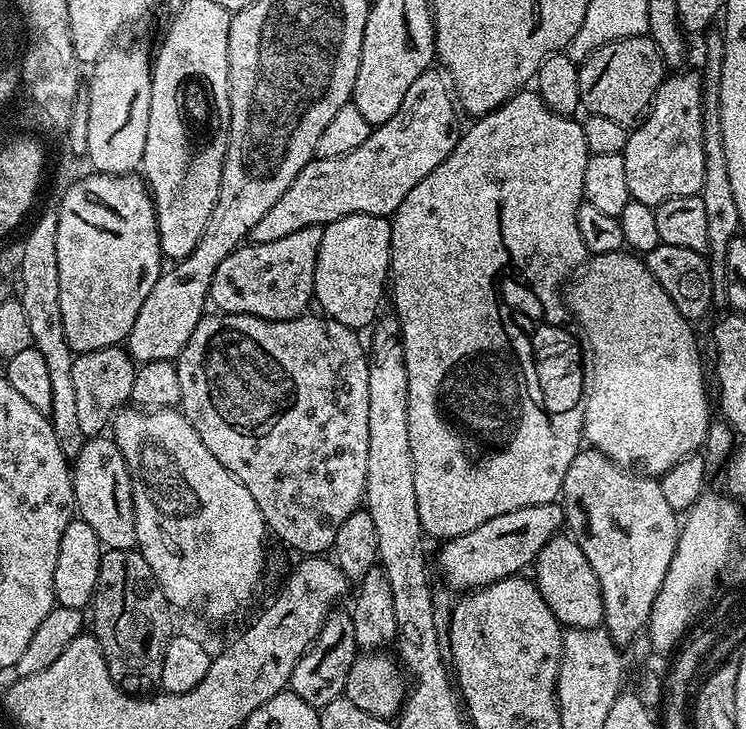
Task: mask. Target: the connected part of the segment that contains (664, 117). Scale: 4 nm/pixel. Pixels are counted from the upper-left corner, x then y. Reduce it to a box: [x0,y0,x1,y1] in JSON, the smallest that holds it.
[623,70,706,208]

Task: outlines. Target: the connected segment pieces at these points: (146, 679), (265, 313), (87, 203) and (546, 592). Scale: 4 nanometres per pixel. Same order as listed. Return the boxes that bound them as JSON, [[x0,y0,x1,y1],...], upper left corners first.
[[90,550,174,694],[208,224,323,320],[55,172,162,354],[534,534,604,629]]

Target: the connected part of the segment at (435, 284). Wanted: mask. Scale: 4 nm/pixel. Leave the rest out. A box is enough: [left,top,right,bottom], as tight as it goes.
[390,90,590,542]

